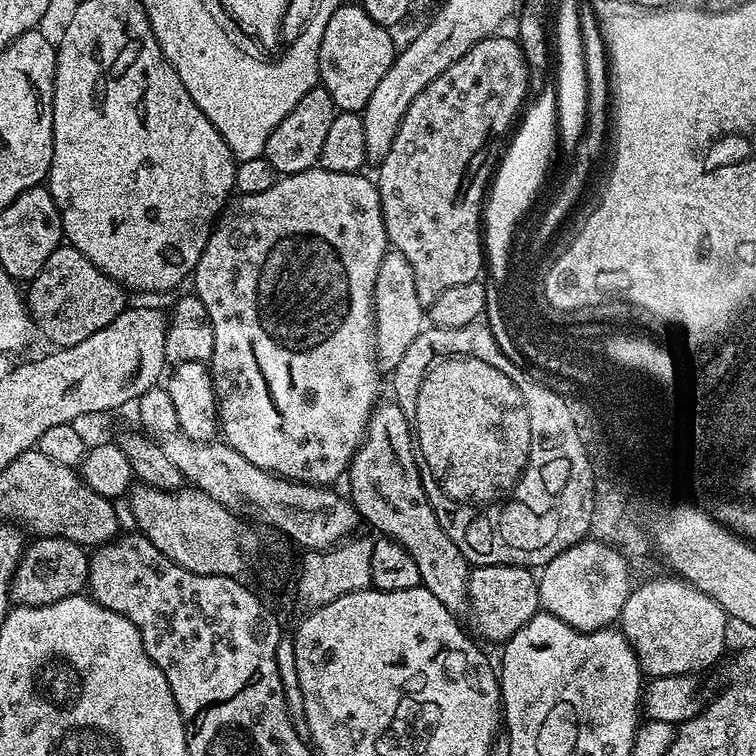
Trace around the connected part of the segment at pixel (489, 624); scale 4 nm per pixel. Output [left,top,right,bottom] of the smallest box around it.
[468,564,541,642]

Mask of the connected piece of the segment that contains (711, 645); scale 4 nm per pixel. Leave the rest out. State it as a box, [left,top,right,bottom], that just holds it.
[618,579,728,677]

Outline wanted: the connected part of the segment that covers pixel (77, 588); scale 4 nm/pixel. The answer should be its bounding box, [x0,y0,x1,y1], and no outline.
[9,537,89,608]

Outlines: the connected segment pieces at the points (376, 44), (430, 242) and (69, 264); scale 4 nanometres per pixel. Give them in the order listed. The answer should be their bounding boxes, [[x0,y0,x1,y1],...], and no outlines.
[[318,2,398,113],[374,35,529,306],[26,242,129,348]]

